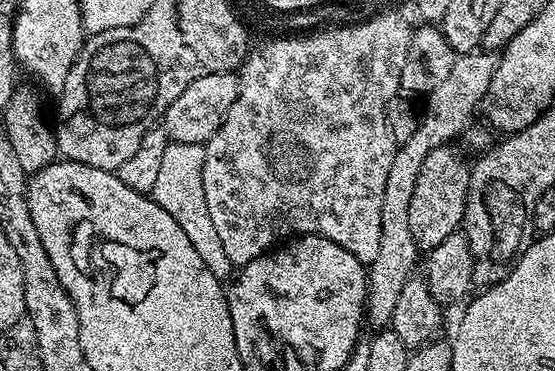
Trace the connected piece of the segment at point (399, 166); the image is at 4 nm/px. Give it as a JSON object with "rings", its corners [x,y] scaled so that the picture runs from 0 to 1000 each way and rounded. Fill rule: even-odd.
{"rings":[[[852,140],[831,146],[818,162],[818,183],[811,183],[811,197],[796,213],[796,226],[782,237],[768,259],[771,275],[760,286],[757,332],[753,345],[746,345],[746,367],[739,377],[719,385],[714,396],[714,415],[703,431],[703,464],[695,472],[695,507],[688,515],[688,636],[681,636],[681,693],[661,720],[663,744],[663,801],[659,806],[659,868],[661,876],[692,884],[701,876],[710,852],[710,827],[717,811],[717,795],[724,787],[724,774],[732,768],[732,755],[744,747],[750,717],[753,677],[746,658],[746,636],[739,628],[739,539],[746,528],[746,496],[753,488],[753,464],[760,464],[760,431],[782,410],[782,399],[809,391],[814,372],[827,375],[845,340],[852,337],[856,313],[867,294],[876,248],[883,237],[883,205],[890,205],[895,148],[886,140]]]}

